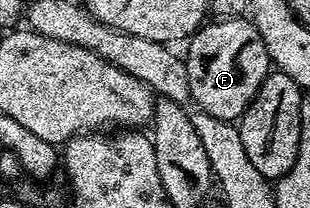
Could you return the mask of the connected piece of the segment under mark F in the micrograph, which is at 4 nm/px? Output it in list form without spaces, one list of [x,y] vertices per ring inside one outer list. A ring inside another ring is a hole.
[[[243,16],[212,19],[190,37],[187,46],[185,61],[194,107],[213,118],[238,121],[273,70],[271,55],[254,20]]]

